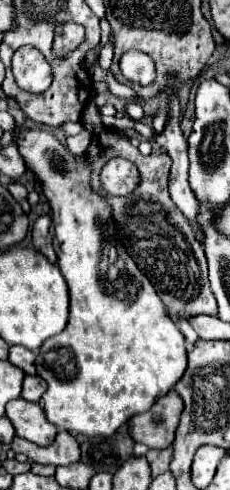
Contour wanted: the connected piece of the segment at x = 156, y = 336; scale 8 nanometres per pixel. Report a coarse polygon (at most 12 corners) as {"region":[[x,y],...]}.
{"region":[[17,149],[51,203],[69,323],[37,353],[45,417],[113,435],[181,379],[185,337],[89,167]]}

